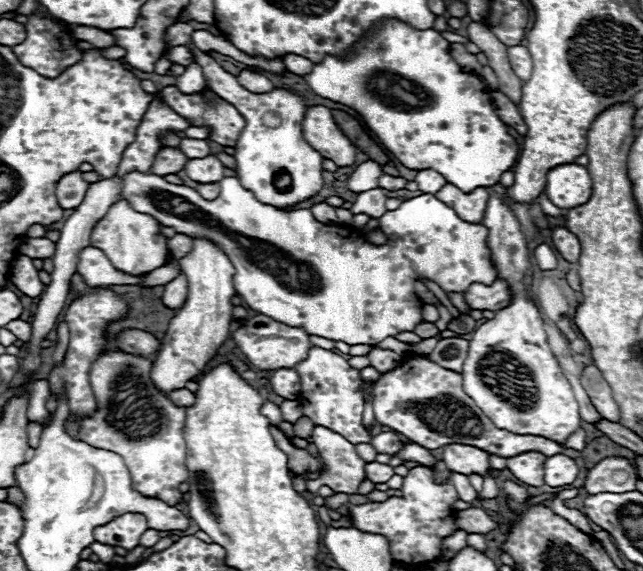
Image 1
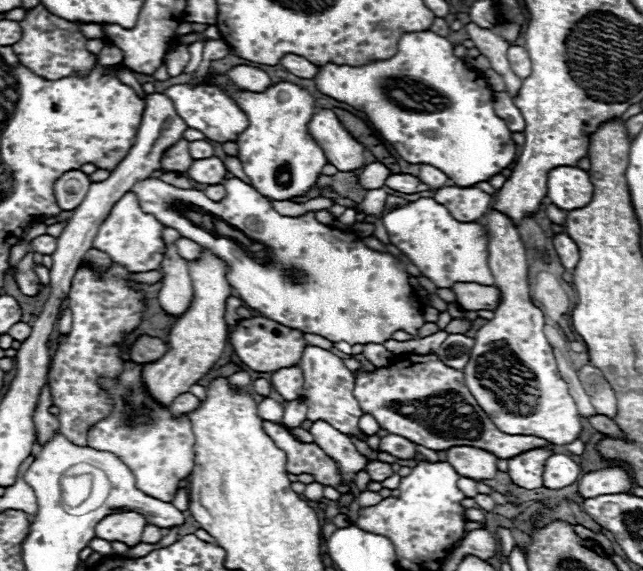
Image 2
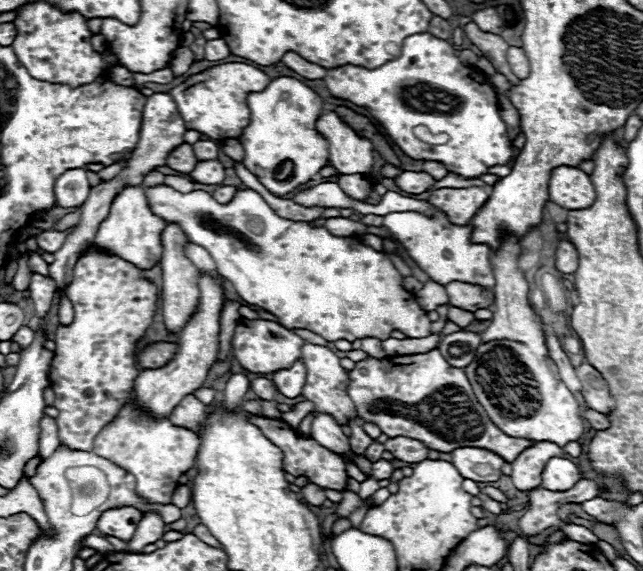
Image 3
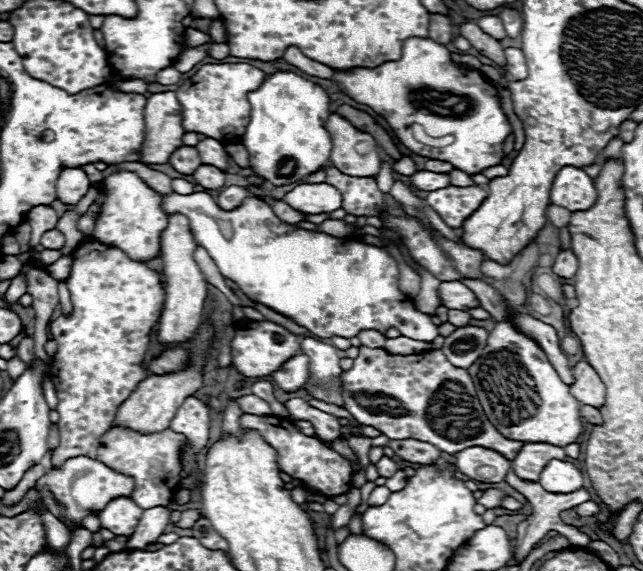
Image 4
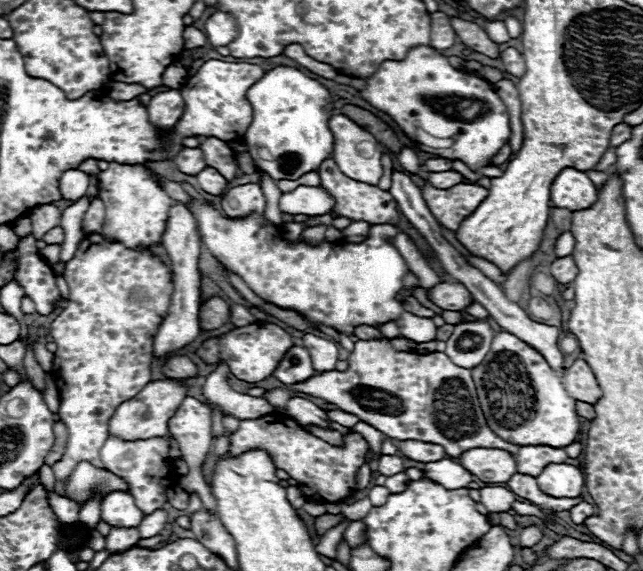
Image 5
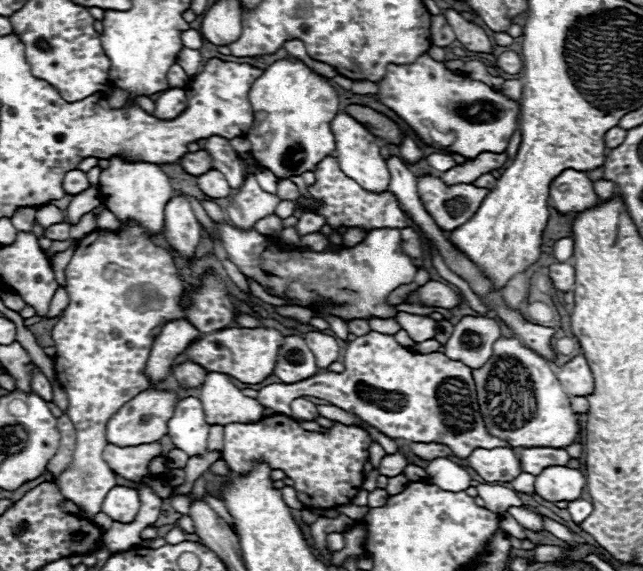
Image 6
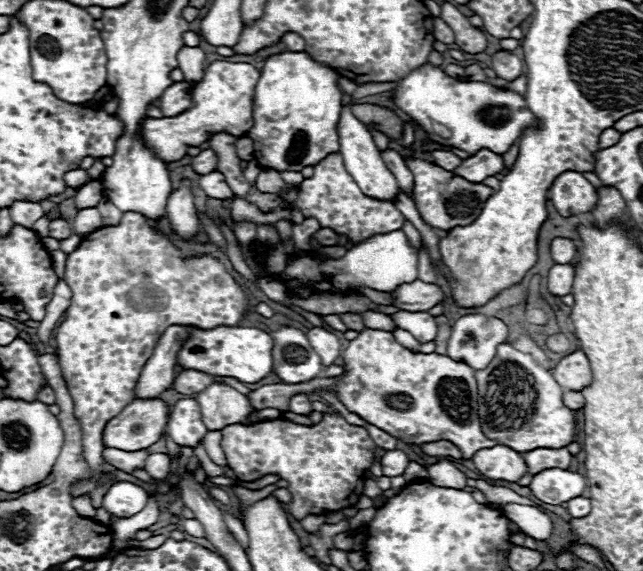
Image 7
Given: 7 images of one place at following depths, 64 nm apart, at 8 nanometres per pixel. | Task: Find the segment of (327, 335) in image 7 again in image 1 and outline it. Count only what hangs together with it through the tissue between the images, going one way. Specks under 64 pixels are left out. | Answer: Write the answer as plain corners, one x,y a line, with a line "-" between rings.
312,346
308,350
308,356
294,366
298,374
302,374
302,394
300,400
308,406
304,408
304,416
308,416
314,424
326,426
338,434
342,434
346,440
358,444
358,442
370,442
370,432
362,426
362,408
364,400
358,390
362,384
360,372
350,368
348,360
340,354
334,354
332,350
316,348

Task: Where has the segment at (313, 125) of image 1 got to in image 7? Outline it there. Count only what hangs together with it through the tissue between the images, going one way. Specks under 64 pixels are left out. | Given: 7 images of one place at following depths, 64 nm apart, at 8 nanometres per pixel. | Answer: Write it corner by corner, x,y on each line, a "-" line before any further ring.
346,106
342,110
340,116
340,124
338,124
338,136
340,136
340,152
344,158
344,166
346,170
352,174
352,178
358,182
360,190
364,194
370,194
372,198
390,198
396,200
398,196
398,182
394,178
394,174
386,168
386,164
380,158
380,152
372,140
372,134
368,132
366,124
362,124

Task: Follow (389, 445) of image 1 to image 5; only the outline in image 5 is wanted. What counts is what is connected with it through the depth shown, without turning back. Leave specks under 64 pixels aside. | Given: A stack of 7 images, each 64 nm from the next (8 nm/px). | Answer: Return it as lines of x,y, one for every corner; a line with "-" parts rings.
404,440
398,444
398,450
418,462
434,462
444,458
444,448
438,444
428,444
428,442
416,442
416,440

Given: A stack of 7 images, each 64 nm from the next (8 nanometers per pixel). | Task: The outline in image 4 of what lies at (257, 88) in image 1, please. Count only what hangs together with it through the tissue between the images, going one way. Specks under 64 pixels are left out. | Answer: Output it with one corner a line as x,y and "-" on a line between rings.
204,64
176,90
176,96
182,104
184,132
196,132
218,140
240,138
250,122
250,104
246,100
246,94
258,88
264,78
266,74
250,64

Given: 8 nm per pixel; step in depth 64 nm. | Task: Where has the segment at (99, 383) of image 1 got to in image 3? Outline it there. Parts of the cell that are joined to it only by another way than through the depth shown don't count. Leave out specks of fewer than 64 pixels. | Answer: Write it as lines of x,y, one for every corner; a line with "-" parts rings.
124,404
118,416
94,438
94,452
102,454
102,458
110,458
110,462
124,470
130,470
130,474
136,476
138,494
142,494
146,502
158,504
172,502
180,476
194,464
198,446
200,442
190,430
170,424
170,420
154,422
148,416
136,420
136,414
128,404

